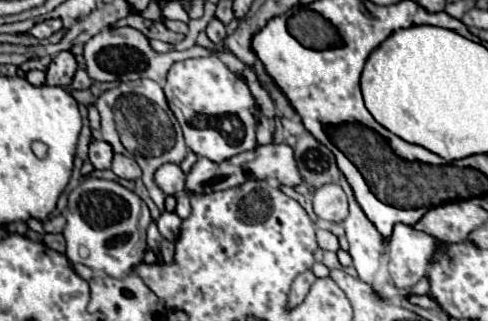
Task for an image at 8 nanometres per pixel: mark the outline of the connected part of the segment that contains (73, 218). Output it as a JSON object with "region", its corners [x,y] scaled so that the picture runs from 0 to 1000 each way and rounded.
{"region":[[[193,551],[168,558],[168,570],[139,607],[131,676],[135,801],[148,826],[168,819],[193,844],[213,844],[225,863],[254,863],[291,813],[299,707],[311,688],[307,657],[275,595],[262,595],[246,570]]]}

